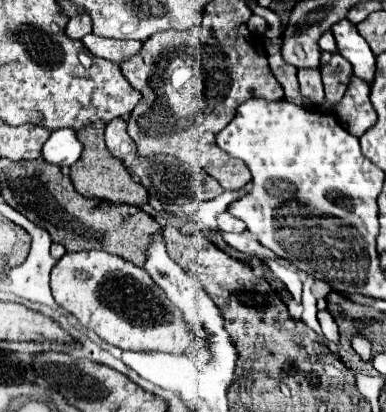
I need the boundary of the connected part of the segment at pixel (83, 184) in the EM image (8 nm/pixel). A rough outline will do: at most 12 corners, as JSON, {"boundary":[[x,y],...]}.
{"boundary":[[104,123],[80,129],[84,145],[70,167],[88,199],[148,203],[146,189],[112,157]]}

